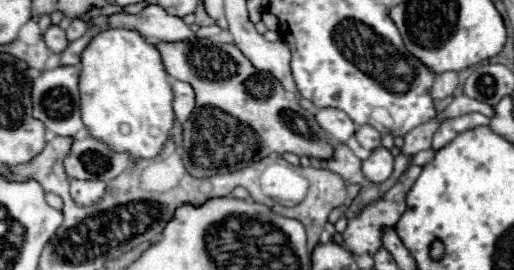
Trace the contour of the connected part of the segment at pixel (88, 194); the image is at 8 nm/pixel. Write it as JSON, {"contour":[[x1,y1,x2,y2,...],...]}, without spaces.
{"contour":[[73,180,71,182,71,196,75,204,89,206,103,200,107,184,101,180]]}

